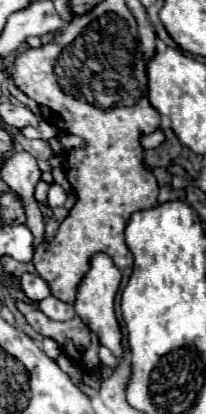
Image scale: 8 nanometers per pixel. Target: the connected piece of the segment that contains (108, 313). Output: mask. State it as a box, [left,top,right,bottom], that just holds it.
[73,253,123,357]

